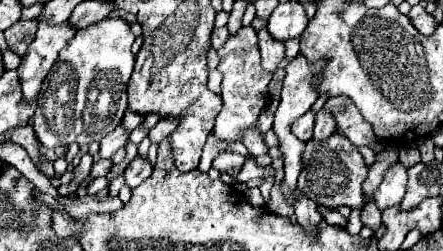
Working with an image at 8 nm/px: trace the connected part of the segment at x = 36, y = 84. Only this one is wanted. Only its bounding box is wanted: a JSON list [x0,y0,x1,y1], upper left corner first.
[19,22,75,102]

